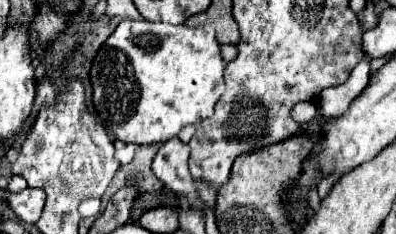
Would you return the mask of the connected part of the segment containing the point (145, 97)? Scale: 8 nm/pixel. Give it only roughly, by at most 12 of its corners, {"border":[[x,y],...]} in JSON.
{"border":[[120,21],[92,61],[116,139],[164,143],[214,113],[212,27]]}

